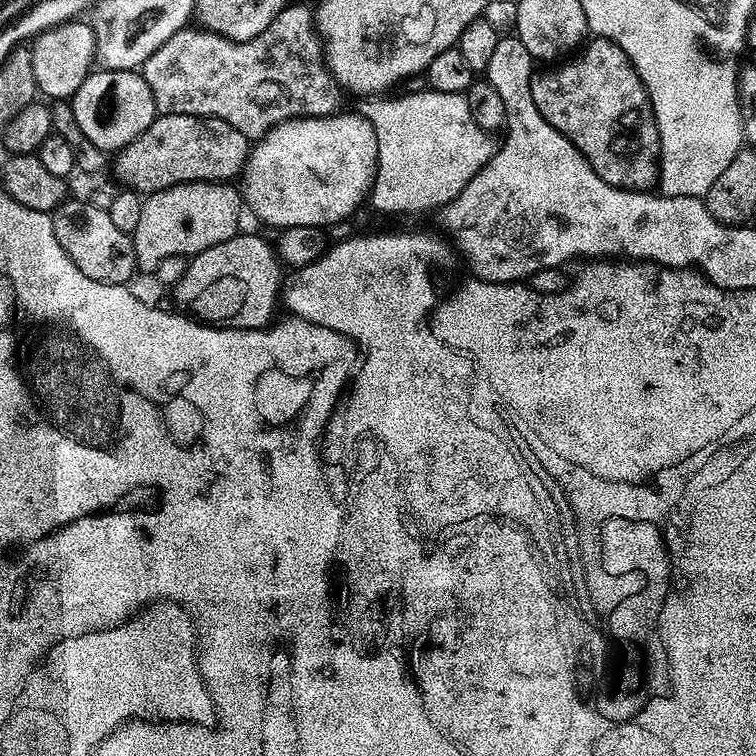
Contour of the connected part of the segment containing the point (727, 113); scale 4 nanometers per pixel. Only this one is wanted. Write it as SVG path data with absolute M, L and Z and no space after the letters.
M668 96L668 100L656 100L652 103L652 113L656 119L660 139L658 192L661 196L699 196L702 198L710 190L710 186L714 186L714 181L721 176L722 170L726 170L726 166L734 162L734 154L738 154L741 148L745 147L744 111L740 108L740 100L732 100L732 96Z

